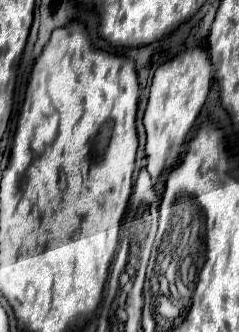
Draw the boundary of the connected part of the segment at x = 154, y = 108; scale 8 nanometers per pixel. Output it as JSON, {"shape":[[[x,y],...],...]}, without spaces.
{"shape":[[[200,46],[188,48],[180,52],[170,62],[162,64],[152,78],[148,106],[144,112],[144,128],[146,128],[146,156],[148,156],[148,172],[152,180],[156,180],[168,164],[178,160],[178,154],[184,146],[184,140],[200,114],[202,104],[206,102],[208,90],[212,84],[212,62],[208,52]]]}

